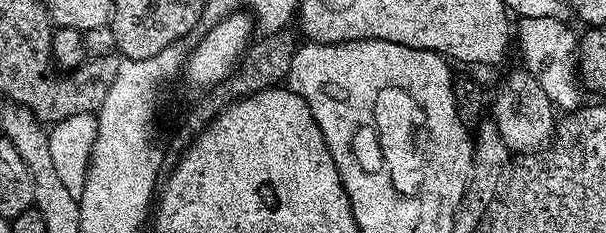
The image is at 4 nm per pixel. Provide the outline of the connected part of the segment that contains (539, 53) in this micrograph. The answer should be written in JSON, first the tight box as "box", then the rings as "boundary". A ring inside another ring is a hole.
{"box":[516,17,583,113],"boundary":[[[528,17],[516,27],[516,47],[520,59],[529,59],[530,72],[540,80],[540,89],[548,93],[551,103],[562,113],[573,113],[583,106],[580,86],[580,39],[566,28],[560,19]],[[519,26],[519,27],[518,27]]]}

